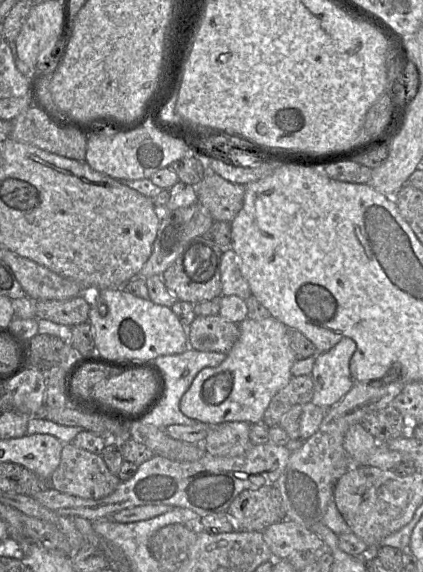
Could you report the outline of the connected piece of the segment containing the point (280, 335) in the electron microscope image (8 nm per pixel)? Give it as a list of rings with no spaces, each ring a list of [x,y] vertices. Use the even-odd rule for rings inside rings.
[[[270,315],[240,322],[239,338],[225,360],[219,366],[203,368],[181,398],[182,413],[208,425],[231,421],[262,422],[273,396],[293,377],[291,368],[297,357],[290,346],[287,328]]]

